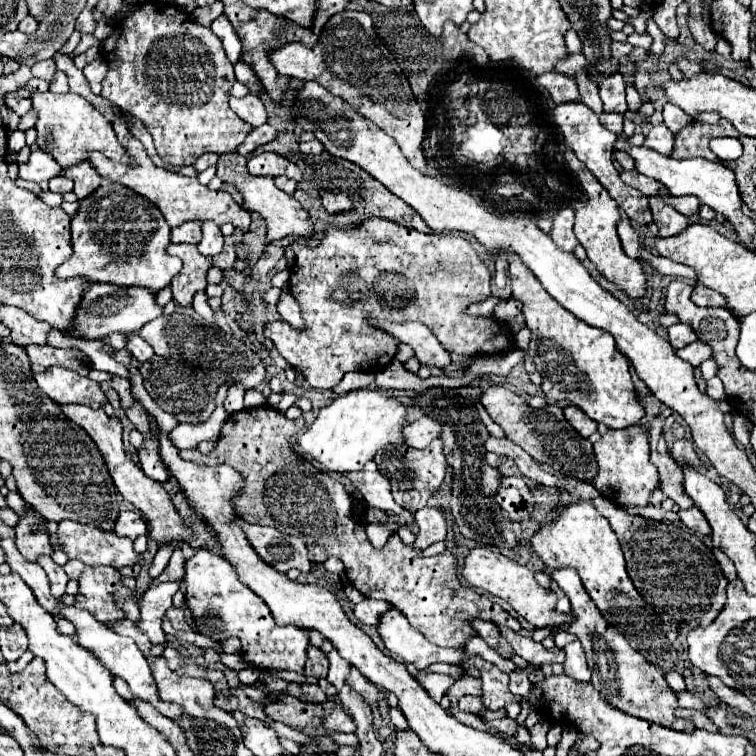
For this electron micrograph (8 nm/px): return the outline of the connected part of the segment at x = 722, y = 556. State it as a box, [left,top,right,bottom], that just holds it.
[711,547,737,580]

